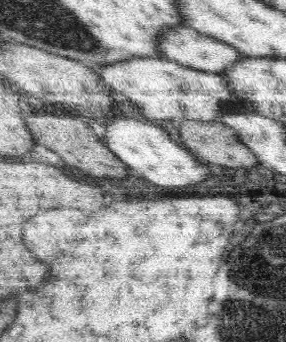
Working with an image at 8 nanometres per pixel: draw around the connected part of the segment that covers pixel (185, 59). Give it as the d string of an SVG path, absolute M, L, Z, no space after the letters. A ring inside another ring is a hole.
M189 27L169 28L161 33L161 40L157 40L161 56L185 67L221 73L245 57L239 49Z

